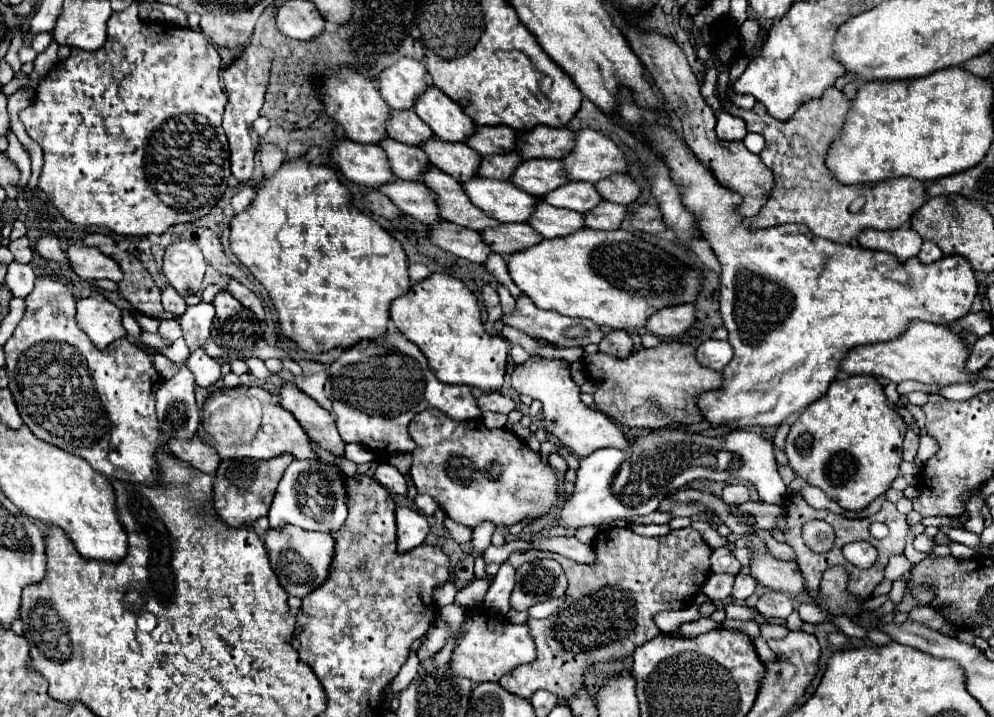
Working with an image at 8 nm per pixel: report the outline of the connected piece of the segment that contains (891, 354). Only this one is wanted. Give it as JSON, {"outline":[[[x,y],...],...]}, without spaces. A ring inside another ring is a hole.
{"outline":[[[910,321],[906,331],[898,339],[882,341],[882,343],[870,343],[850,349],[842,361],[840,369],[846,375],[874,375],[874,377],[886,377],[894,383],[914,379],[920,383],[940,383],[940,385],[952,385],[952,383],[966,383],[970,373],[964,369],[968,359],[966,345],[958,333],[952,333],[948,327],[924,323],[924,321]]]}

